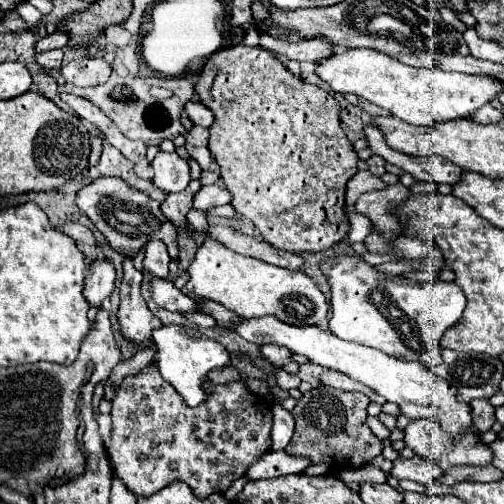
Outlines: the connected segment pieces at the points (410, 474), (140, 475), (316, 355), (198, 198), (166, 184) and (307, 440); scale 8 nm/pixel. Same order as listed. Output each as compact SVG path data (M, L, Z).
M414 456L410 460L404 460L404 458L394 460L394 468L392 468L390 474L396 476L398 480L408 478L408 480L414 480L414 482L420 482L420 484L426 486L432 480L438 480L444 472L442 472L442 468L436 462L432 462L428 458Z
M148 364L148 366L146 366L144 370L140 370L138 374L126 376L126 378L122 380L122 384L118 386L116 396L114 396L114 400L112 400L112 412L110 412L110 416L112 416L112 430L110 430L110 444L108 444L106 452L108 452L108 458L110 458L110 464L112 464L114 474L126 484L126 488L128 488L134 496L152 496L152 494L156 494L158 490L162 490L164 486L168 486L168 484L174 482L174 480L186 482L186 484L192 488L194 496L196 496L196 498L202 498L202 500L208 498L210 494L224 494L224 492L232 486L234 480L238 480L240 476L244 476L246 470L248 470L260 456L264 456L264 454L270 450L270 444L272 444L272 440L270 440L272 408L270 408L268 402L264 402L260 396L252 394L244 382L214 384L214 382L210 382L210 380L204 380L204 386L202 386L202 388L204 388L204 392L208 394L208 398L206 398L202 404L198 404L196 408L190 408L190 406L180 398L180 394L176 394L174 386L168 384L168 382L164 382L164 378L160 378L160 372L158 372L158 366L156 366L156 364Z
M272 316L264 318L250 318L242 320L236 326L236 332L246 338L248 342L254 342L258 346L264 344L278 344L288 348L292 354L302 354L310 362L320 364L324 368L336 370L340 374L346 374L348 378L362 382L376 390L380 396L384 396L388 402L394 402L400 406L402 414L410 420L416 418L436 418L442 424L442 430L450 436L462 436L462 434L474 434L480 438L480 430L472 424L472 408L466 402L456 400L456 386L448 384L444 378L432 374L428 368L424 368L420 362L408 362L394 356L388 356L376 348L362 346L358 342L346 342L336 338L332 332L320 328L320 326L290 326L284 324Z
M212 184L212 186L204 186L204 188L194 196L194 208L206 212L206 210L210 210L210 208L230 204L230 200L232 200L232 194L230 194L224 186Z
M158 152L152 160L154 186L164 192L182 192L190 182L190 166L176 152Z
M318 386L306 392L292 414L296 418L296 430L286 448L292 456L306 456L312 464L324 462L332 470L362 468L374 456L382 454L382 442L372 434L366 424L366 408L370 400L362 392L344 392L330 386Z

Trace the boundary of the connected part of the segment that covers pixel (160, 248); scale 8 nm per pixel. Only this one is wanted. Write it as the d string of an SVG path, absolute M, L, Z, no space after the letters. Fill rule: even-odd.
M152 240L146 244L146 258L144 258L144 270L158 278L166 278L170 272L170 256L166 252L164 242Z

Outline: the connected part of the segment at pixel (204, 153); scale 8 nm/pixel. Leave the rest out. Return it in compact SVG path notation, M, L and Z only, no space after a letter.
M188 142L184 144L184 148L186 148L186 150L188 150L188 154L190 154L198 164L200 164L200 168L202 168L202 170L208 170L208 168L210 168L212 154L210 154L210 150L208 150L208 148L204 148L204 146L202 146L202 148L196 148L196 146L188 144Z

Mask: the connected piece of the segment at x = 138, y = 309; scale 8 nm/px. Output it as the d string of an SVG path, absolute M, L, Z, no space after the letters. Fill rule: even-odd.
M124 258L124 278L120 284L120 310L118 320L122 334L136 342L148 342L152 336L152 330L156 326L162 326L162 322L148 310L146 300L140 294L142 286L142 272L138 272L132 264L132 258Z

